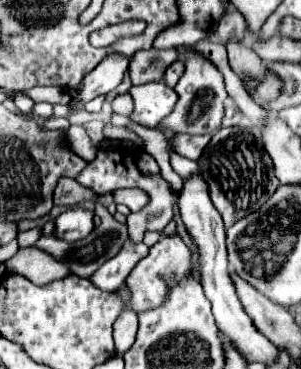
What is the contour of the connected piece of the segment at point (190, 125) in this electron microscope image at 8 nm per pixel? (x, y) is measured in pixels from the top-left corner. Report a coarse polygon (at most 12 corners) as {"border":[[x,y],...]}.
{"border":[[182,49],[178,103],[158,129],[214,135],[222,125],[222,73]]}

